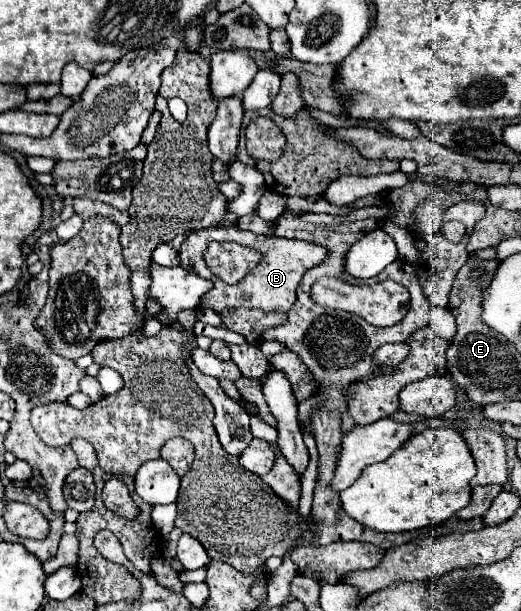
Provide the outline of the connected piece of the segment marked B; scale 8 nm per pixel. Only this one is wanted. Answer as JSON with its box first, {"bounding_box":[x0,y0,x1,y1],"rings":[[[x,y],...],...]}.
{"bounding_box":[179,226,327,314],"rings":[[[219,226],[219,228],[207,228],[207,230],[197,230],[197,232],[187,234],[187,238],[183,240],[183,244],[179,248],[181,266],[185,270],[195,268],[195,272],[199,272],[199,276],[203,276],[205,268],[201,262],[201,254],[203,254],[203,248],[207,246],[207,242],[211,242],[211,240],[237,242],[237,244],[253,248],[261,254],[261,260],[257,262],[257,266],[241,282],[237,282],[233,286],[231,284],[213,284],[213,288],[201,298],[199,306],[215,310],[217,314],[221,314],[225,310],[237,310],[237,308],[259,308],[263,312],[281,312],[281,314],[289,312],[289,308],[295,304],[295,290],[297,290],[299,280],[305,274],[305,270],[313,268],[315,264],[321,264],[327,256],[327,250],[323,246],[317,246],[311,242],[277,238],[277,236],[259,236],[253,232],[243,232],[235,226]]]}

